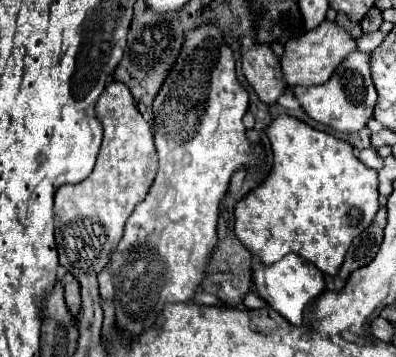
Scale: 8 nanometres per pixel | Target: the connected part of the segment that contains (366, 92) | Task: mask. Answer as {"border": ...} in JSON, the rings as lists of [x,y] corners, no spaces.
{"border":[[[353,52],[337,70],[337,74],[331,76],[331,82],[325,82],[321,86],[293,86],[291,88],[295,98],[299,100],[301,108],[317,122],[331,126],[339,132],[359,132],[365,128],[367,120],[373,116],[377,92],[375,84],[371,80],[369,72],[369,56],[363,52]]]}

